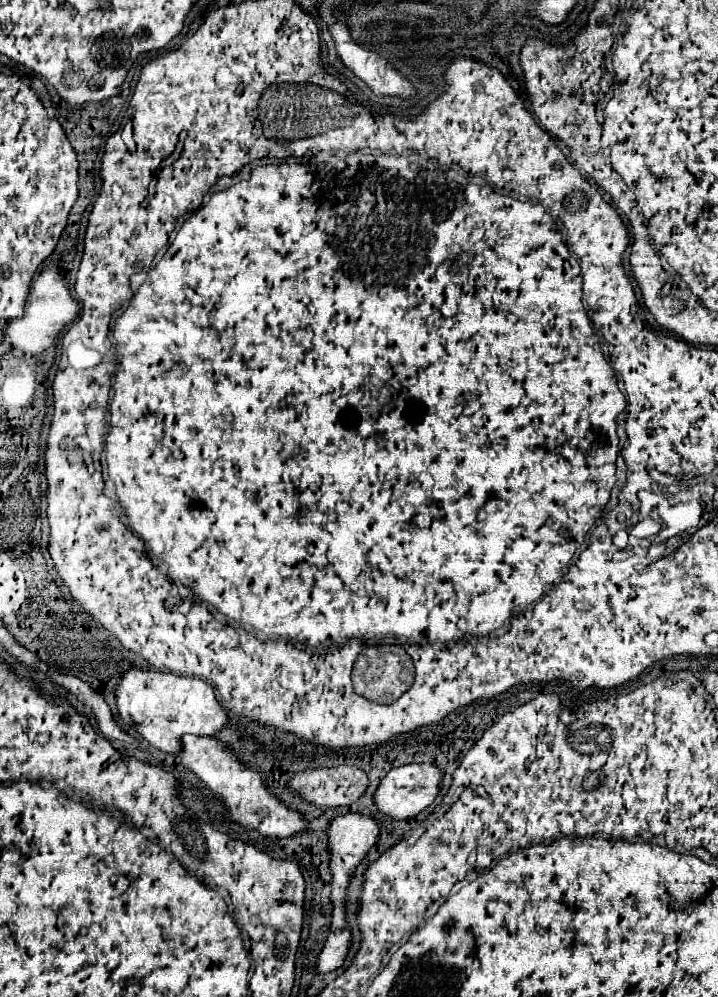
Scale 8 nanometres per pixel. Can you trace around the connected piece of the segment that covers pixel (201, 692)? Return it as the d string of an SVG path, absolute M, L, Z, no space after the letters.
M130 668L128 672L122 674L114 694L120 712L120 722L126 728L136 728L140 738L168 754L178 754L180 750L178 736L182 734L212 736L226 724L228 718L218 700L214 698L214 688L208 682L178 676L172 672Z

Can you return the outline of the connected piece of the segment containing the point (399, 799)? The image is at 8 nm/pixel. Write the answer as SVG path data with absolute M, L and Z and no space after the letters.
M406 764L400 768L390 770L380 786L374 792L374 804L380 814L390 816L394 820L406 820L420 814L424 808L428 808L440 788L440 770L432 764Z

